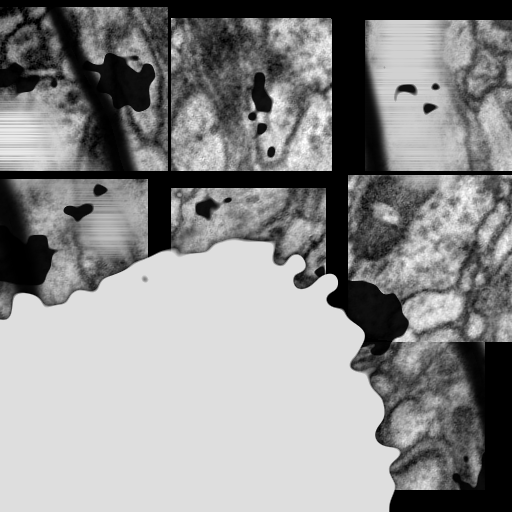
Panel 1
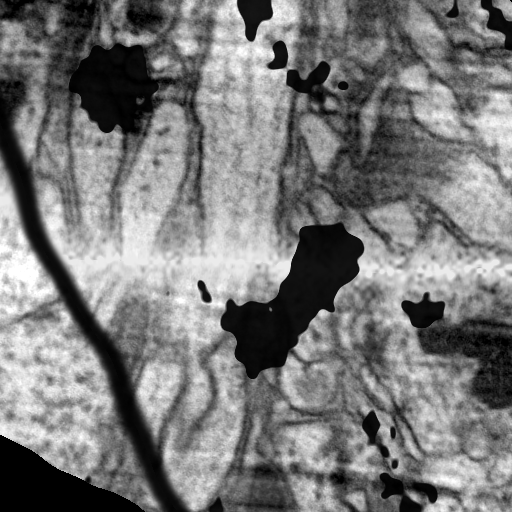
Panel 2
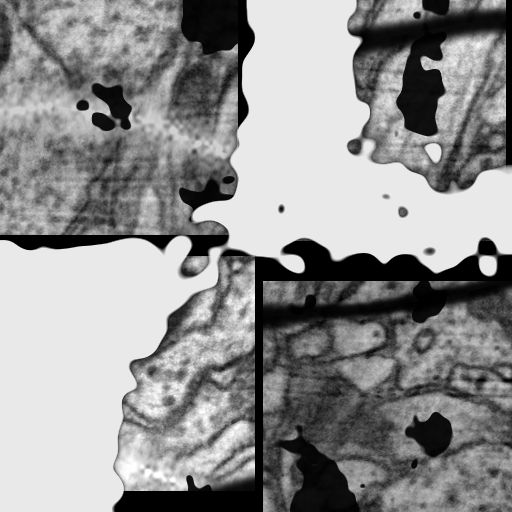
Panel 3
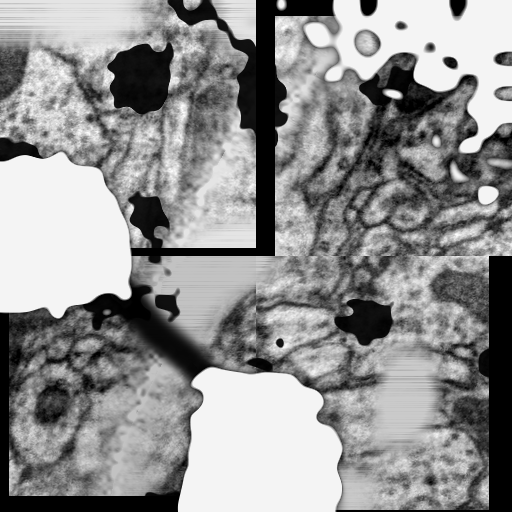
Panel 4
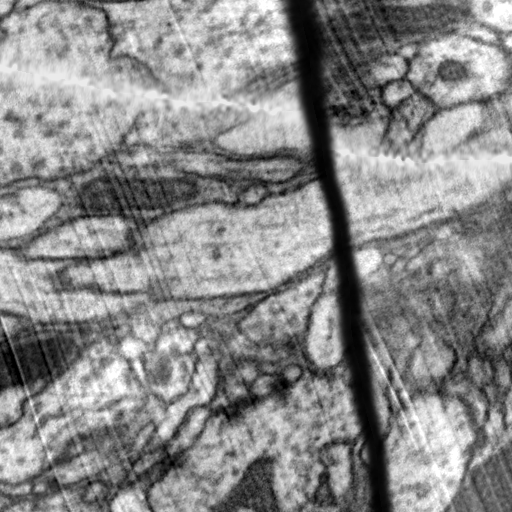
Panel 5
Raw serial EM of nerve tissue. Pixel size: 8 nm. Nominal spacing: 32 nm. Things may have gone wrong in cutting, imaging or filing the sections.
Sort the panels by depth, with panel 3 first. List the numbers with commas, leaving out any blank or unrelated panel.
3, 2, 4, 1, 5

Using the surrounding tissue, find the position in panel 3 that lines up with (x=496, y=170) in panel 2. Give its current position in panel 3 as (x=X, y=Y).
(x=425, y=460)

